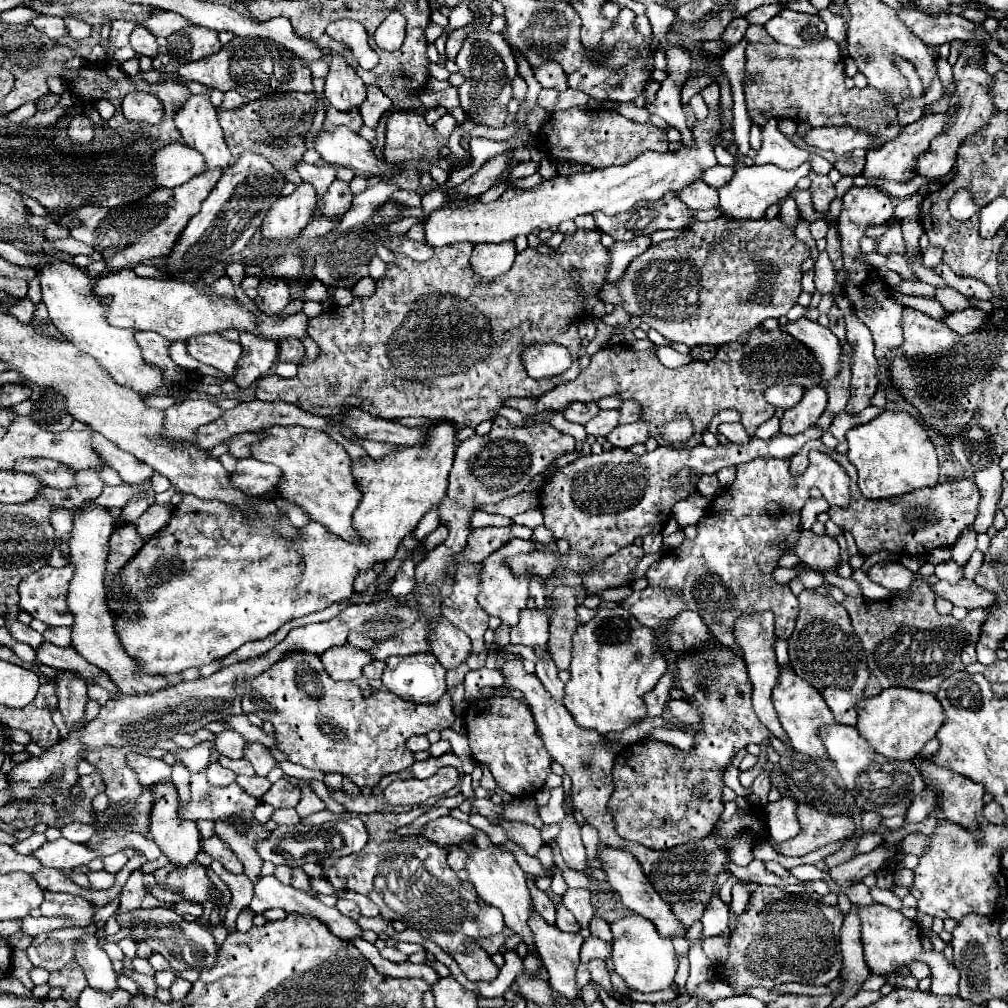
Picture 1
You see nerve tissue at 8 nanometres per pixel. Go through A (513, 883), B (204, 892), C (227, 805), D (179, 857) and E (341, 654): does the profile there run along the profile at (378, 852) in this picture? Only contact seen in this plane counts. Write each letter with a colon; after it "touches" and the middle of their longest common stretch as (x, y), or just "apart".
A: touches (487, 903)
B: apart
C: apart
D: apart
E: apart

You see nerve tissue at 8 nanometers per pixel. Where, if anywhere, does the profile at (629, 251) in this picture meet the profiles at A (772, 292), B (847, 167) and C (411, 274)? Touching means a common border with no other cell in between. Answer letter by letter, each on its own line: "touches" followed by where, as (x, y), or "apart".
A: touches (625, 269)
B: apart
C: touches (609, 265)

